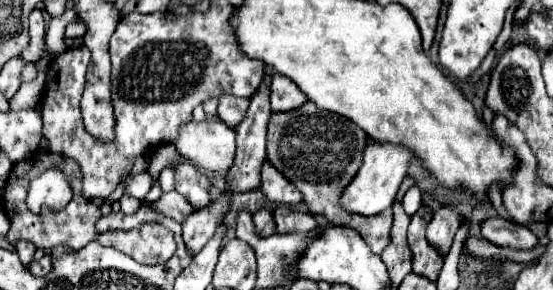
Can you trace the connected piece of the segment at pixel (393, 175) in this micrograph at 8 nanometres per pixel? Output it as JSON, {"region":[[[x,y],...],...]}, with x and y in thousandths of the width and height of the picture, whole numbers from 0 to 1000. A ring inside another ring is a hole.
{"region":[[[667,490],[660,524],[656,524],[656,566],[642,614],[624,641],[617,669],[617,717],[635,738],[656,738],[656,745],[678,745],[700,724],[714,669],[722,655],[722,634],[729,628],[736,600],[736,572],[747,552],[747,531],[732,517],[729,503],[711,503],[711,497],[689,497],[689,490]]]}

